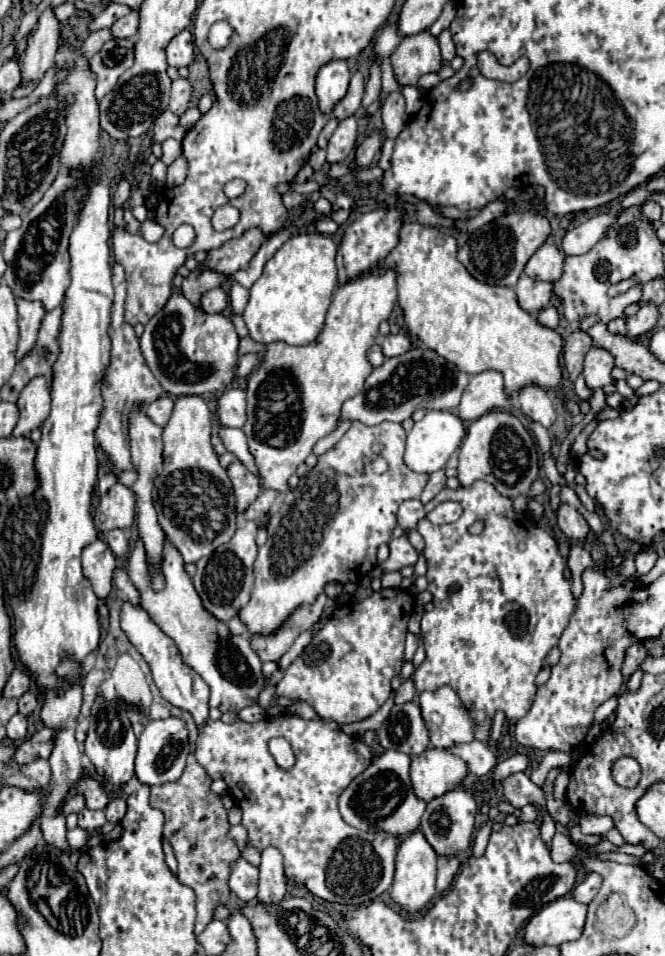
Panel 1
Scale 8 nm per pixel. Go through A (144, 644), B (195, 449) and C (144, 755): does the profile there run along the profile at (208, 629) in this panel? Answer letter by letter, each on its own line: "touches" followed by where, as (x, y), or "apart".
A: touches (179, 653)
B: touches (176, 548)
C: apart

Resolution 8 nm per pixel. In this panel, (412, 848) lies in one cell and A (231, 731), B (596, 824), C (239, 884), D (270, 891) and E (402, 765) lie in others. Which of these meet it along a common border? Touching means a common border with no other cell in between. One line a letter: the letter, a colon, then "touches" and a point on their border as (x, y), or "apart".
A: touches (395, 864)
B: apart
C: apart
D: apart
E: touches (410, 832)

